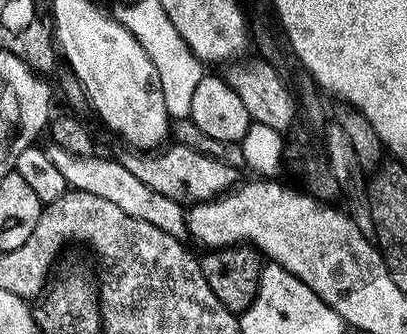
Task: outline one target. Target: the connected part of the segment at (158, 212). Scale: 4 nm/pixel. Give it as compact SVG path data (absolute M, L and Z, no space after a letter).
M54 144L47 147L47 152L50 160L54 160L54 166L58 168L58 172L62 172L69 188L90 192L90 196L110 200L110 204L122 208L122 212L134 216L134 220L146 220L146 224L154 224L154 228L162 228L162 232L175 238L183 239L189 233L185 207L179 202L175 202L173 198L167 198L162 192L156 192L154 188L142 184L142 180L138 180L138 176L134 176L115 157L70 156L70 152L66 152Z

